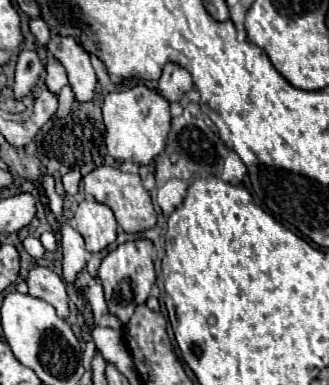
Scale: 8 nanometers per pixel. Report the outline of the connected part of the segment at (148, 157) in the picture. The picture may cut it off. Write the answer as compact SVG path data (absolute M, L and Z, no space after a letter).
M144 85L126 91L112 91L104 97L102 115L106 125L106 147L114 159L146 165L164 151L166 135L170 131L170 103L160 91Z

